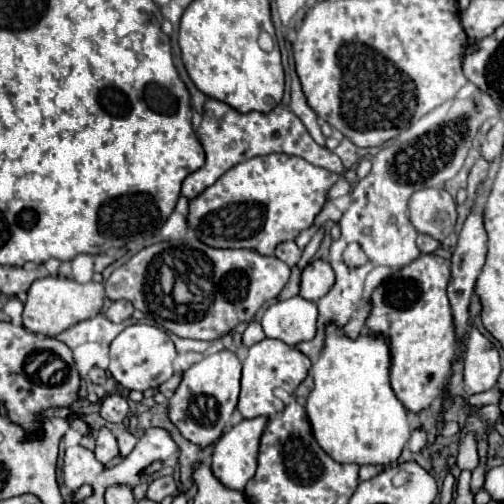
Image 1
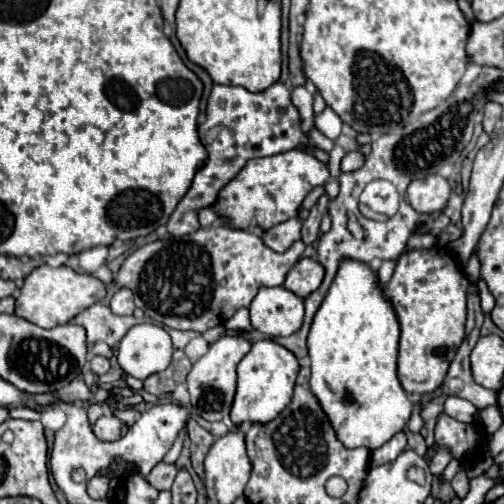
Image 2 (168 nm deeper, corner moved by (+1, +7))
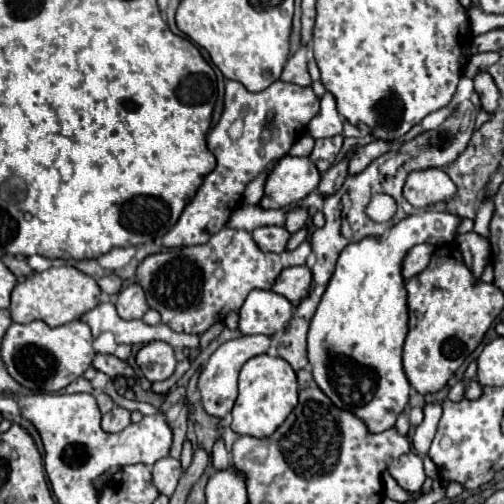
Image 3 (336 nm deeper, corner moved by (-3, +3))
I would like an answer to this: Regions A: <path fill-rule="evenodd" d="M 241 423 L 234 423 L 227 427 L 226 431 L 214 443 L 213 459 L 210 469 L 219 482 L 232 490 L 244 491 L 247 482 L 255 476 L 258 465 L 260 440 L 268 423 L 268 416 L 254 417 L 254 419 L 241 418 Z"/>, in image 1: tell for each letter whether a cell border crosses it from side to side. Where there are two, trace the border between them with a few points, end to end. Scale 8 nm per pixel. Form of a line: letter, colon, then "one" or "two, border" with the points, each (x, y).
A: one

